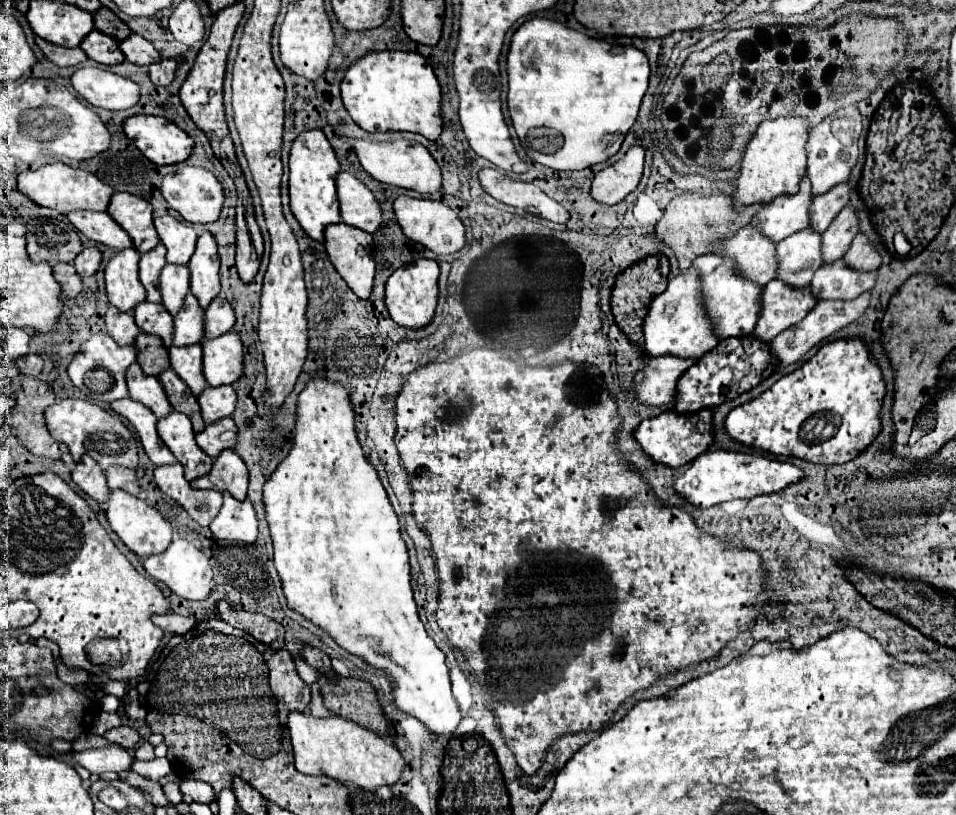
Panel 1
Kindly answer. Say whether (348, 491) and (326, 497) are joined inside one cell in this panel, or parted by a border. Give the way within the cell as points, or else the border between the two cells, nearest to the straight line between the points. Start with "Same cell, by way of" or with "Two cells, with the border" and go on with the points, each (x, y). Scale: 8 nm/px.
Same cell, by way of (337, 491)

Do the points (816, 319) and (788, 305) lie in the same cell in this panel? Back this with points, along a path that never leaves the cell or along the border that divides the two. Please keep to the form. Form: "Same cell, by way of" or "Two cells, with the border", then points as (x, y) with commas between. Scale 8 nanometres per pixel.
Two cells, with the border (768, 343), (771, 343), (771, 340), (776, 338), (783, 330), (788, 330), (791, 326), (803, 320), (817, 305), (817, 301)

